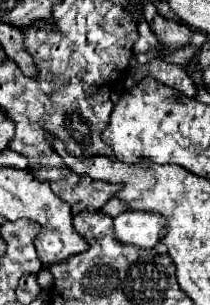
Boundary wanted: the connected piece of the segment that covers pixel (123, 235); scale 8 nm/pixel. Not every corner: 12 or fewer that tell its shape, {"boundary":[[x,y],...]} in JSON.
{"boundary":[[148,210],[114,218],[120,242],[154,248],[166,220]]}

